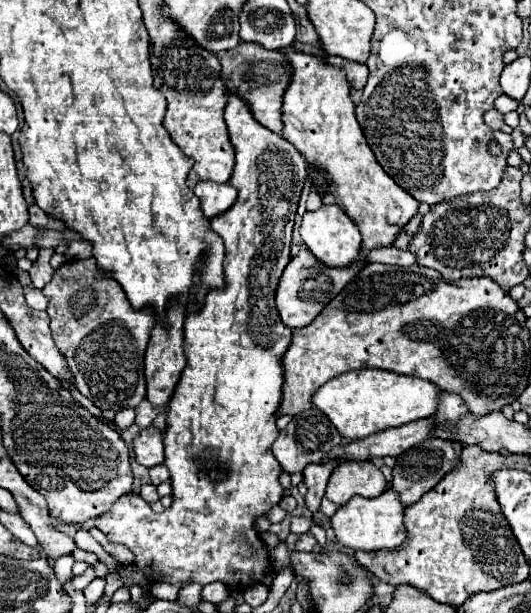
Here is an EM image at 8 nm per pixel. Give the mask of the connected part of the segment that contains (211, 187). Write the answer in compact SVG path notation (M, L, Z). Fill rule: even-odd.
M199 182L193 188L195 196L201 202L201 212L207 220L223 214L233 206L237 200L237 190L231 184L217 184L217 182Z

